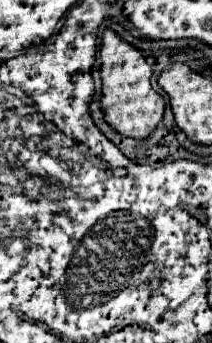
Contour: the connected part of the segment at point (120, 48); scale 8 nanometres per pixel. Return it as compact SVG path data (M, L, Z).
M113 30L103 34L101 44L101 80L103 80L103 96L101 110L103 118L111 128L129 138L149 138L157 124L163 120L165 100L151 88L151 66L145 62L143 54L131 44L123 42Z

